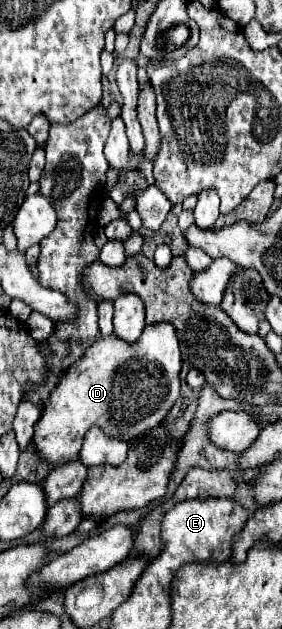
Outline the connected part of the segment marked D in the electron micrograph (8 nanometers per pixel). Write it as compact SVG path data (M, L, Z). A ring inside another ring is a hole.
M167 322L145 326L141 338L131 344L117 338L115 334L111 334L109 338L99 338L85 350L83 358L75 360L67 368L67 372L59 378L55 390L51 392L49 402L43 406L43 414L37 420L33 434L35 454L39 456L39 460L51 466L63 466L63 462L75 462L79 460L83 436L93 426L125 442L135 442L143 438L151 428L159 426L159 422L167 416L167 412L179 398L179 386L181 386L179 370L181 370L179 342L175 328L169 326Z

